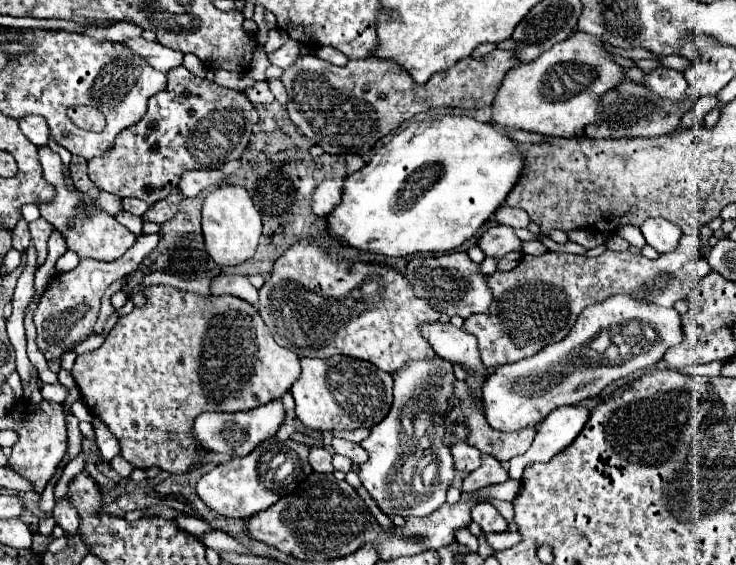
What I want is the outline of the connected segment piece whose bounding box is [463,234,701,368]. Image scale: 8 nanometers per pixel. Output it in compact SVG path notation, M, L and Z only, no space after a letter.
M683 234L677 250L669 254L661 254L657 260L649 260L643 254L631 254L629 250L625 252L605 250L601 256L595 256L595 258L577 256L577 254L561 254L561 252L547 252L543 256L525 254L521 262L517 264L517 268L509 272L493 272L489 276L489 288L493 290L491 312L469 316L463 328L477 336L483 364L487 368L497 368L503 364L513 364L517 360L529 358L537 354L541 348L563 340L573 328L577 316L581 314L585 306L601 302L613 294L631 292L647 302L653 302L659 306L673 306L677 300L685 298L697 286L691 278L691 268L699 254L699 240L701 240L701 234L693 234L693 236Z

